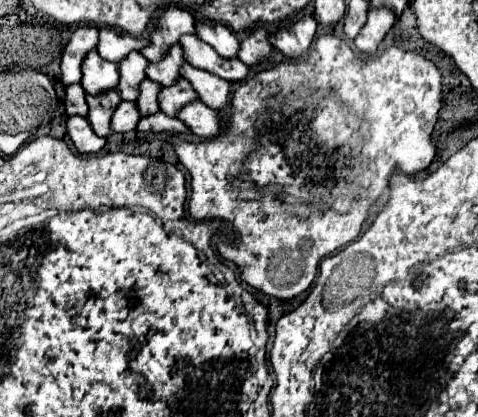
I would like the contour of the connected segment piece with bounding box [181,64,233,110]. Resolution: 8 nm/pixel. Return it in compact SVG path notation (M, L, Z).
M191 64L183 66L181 74L183 74L183 78L187 78L193 84L193 88L199 94L199 100L203 104L207 104L213 110L221 110L227 106L227 96L231 96L231 88L233 88L233 84L229 80L217 78L215 74L209 74Z

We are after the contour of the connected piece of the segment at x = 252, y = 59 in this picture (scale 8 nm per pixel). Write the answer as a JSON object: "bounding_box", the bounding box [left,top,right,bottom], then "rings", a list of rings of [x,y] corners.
{"bounding_box":[239,28,273,66],"rings":[[[255,28],[243,42],[239,50],[239,60],[247,66],[257,66],[273,54],[273,44],[269,42],[269,32],[265,28]]]}

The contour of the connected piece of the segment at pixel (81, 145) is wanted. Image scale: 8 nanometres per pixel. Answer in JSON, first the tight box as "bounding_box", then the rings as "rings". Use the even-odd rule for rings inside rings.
{"bounding_box":[67,116,105,154],"rings":[[[69,116],[67,120],[67,134],[75,142],[75,148],[81,154],[95,154],[105,146],[105,138],[97,136],[89,124],[87,118],[83,116]]]}

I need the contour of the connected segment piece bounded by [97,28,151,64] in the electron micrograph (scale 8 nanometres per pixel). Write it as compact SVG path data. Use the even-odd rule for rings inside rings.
M101 28L99 30L99 46L97 46L97 52L109 60L109 62L123 62L125 56L133 50L143 50L145 46L149 46L149 38L143 36L143 38L135 38L135 36L129 36L129 34L123 34L119 30L113 30L113 28Z

